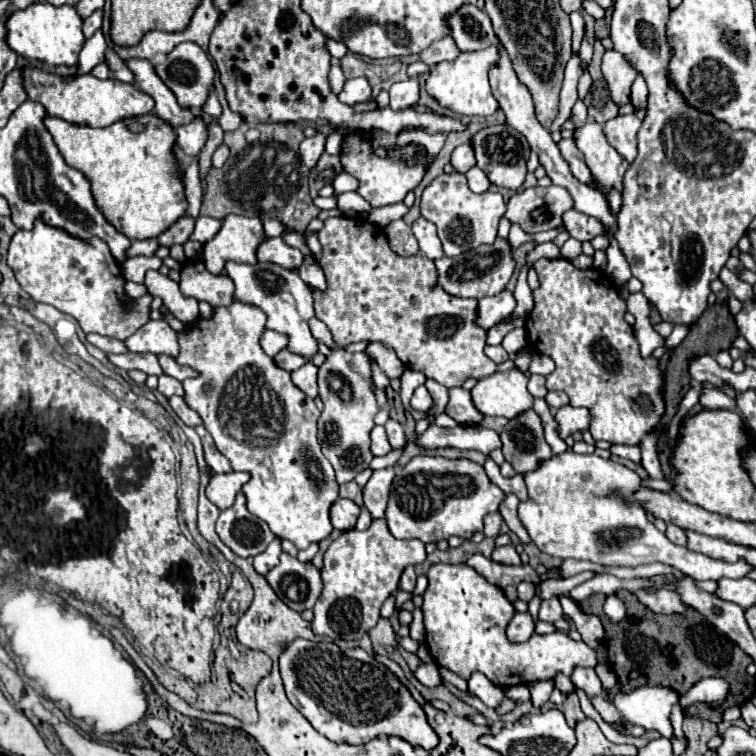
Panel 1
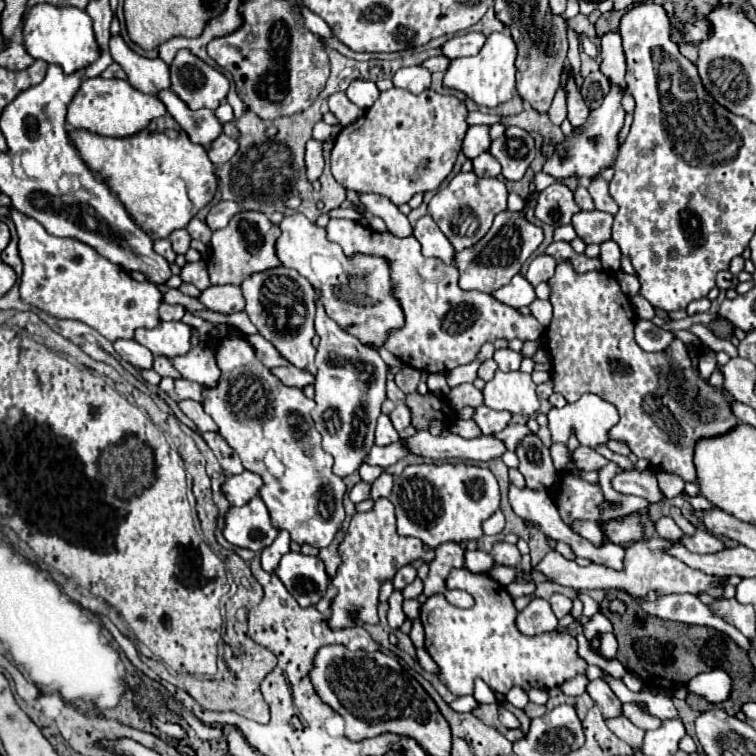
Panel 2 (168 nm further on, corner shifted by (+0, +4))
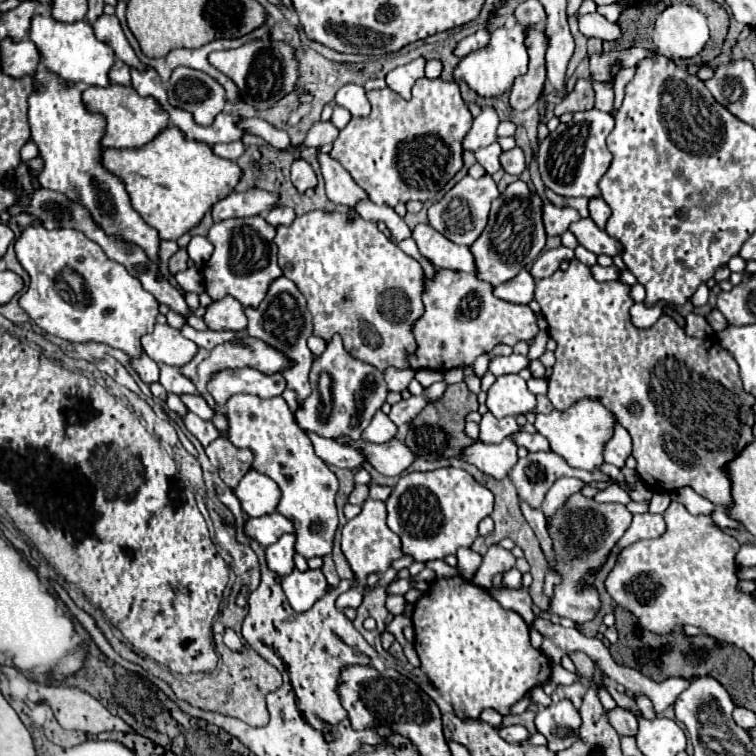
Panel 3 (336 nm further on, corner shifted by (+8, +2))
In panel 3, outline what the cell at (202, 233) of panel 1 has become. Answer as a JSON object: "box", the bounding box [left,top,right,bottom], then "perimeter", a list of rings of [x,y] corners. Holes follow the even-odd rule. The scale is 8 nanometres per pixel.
{"box":[213,188,277,222],"perimeter":[[[253,188],[247,192],[235,192],[229,194],[227,198],[219,200],[213,210],[213,222],[221,222],[227,218],[239,218],[239,216],[255,216],[255,214],[263,214],[271,208],[275,208],[277,204],[277,194],[265,192],[261,188]]]}

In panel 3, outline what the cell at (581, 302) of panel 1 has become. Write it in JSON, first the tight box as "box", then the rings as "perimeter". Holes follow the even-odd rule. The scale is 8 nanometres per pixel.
{"box":[535,258,755,506],"perimeter":[[[577,258],[569,262],[565,272],[557,270],[553,276],[535,282],[535,300],[549,322],[549,336],[557,342],[555,366],[549,376],[547,398],[557,410],[567,410],[579,398],[599,398],[633,438],[633,458],[637,460],[637,474],[655,492],[673,492],[691,486],[699,496],[711,500],[715,506],[731,506],[731,482],[725,474],[725,464],[733,460],[751,440],[751,426],[755,422],[751,404],[755,398],[741,386],[739,366],[715,338],[691,338],[669,316],[661,316],[649,330],[639,330],[631,324],[629,308],[633,300],[629,286],[623,282],[597,282],[589,266]]]}

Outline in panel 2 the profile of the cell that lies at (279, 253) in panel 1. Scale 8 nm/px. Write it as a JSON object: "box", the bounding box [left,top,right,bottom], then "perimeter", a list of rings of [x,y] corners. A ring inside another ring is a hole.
{"box":[277,212,405,348],"perimeter":[[[301,212],[285,216],[279,226],[283,232],[277,240],[279,260],[283,266],[297,270],[315,290],[319,290],[319,304],[323,304],[327,316],[333,318],[343,330],[357,336],[361,344],[379,348],[385,344],[391,330],[403,326],[405,314],[399,300],[391,294],[391,262],[387,258],[367,254],[353,254],[351,258],[345,256],[339,244],[327,240],[325,228],[317,226]]]}

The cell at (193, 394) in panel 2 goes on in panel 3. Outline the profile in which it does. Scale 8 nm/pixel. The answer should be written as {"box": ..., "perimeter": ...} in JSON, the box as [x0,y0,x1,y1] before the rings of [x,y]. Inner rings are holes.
{"box":[181,394,213,420],"perimeter":[[[181,394],[181,400],[183,400],[183,404],[191,410],[191,412],[195,412],[199,418],[203,418],[203,420],[211,420],[211,416],[213,416],[213,410],[207,406],[207,402],[201,398],[201,396],[193,396],[193,394]]]}

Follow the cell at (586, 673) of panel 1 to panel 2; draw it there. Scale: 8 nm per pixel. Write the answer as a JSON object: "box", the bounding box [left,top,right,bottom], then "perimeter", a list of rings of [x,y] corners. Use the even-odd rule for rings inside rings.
{"box":[587,680,623,720],"perimeter":[[[593,680],[589,682],[587,686],[587,692],[591,694],[591,698],[595,700],[595,704],[599,704],[599,708],[603,710],[603,716],[609,720],[609,718],[617,718],[623,714],[621,710],[621,700],[613,694],[613,690],[609,688],[609,684],[605,680]]]}

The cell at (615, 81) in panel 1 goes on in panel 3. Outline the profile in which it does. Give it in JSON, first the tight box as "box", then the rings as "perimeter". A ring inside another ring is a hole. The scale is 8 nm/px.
{"box":[539,108,615,196],"perimeter":[[[597,108],[585,110],[583,116],[579,112],[573,114],[569,124],[559,124],[555,132],[551,132],[539,146],[539,174],[547,188],[561,196],[599,196],[599,180],[611,166],[611,152],[607,150],[605,138],[615,128],[615,118],[609,112],[601,112]]]}

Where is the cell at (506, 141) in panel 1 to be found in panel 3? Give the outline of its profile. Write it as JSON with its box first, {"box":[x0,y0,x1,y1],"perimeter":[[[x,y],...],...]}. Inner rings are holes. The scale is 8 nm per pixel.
{"box":[501,146,527,174],"perimeter":[[[515,146],[513,150],[507,150],[501,154],[501,166],[507,174],[521,174],[527,164],[525,164],[525,154],[519,146]]]}

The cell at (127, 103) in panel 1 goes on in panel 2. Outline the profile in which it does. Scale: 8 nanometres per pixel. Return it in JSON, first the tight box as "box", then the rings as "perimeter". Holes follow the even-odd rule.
{"box":[67,76,167,138],"perimeter":[[[101,76],[89,78],[81,84],[79,92],[75,94],[71,108],[67,112],[67,124],[71,128],[83,128],[93,134],[111,136],[111,138],[127,138],[143,132],[153,118],[165,116],[167,110],[163,102],[153,96],[135,90],[127,80],[105,80]]]}

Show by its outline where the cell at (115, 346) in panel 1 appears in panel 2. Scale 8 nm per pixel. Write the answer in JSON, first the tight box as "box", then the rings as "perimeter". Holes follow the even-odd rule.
{"box":[113,340,153,370],"perimeter":[[[117,340],[117,342],[113,342],[113,346],[119,352],[119,356],[123,360],[127,360],[129,364],[133,364],[135,368],[139,368],[139,370],[153,368],[153,354],[151,354],[151,350],[147,350],[139,342],[135,342],[135,340]]]}

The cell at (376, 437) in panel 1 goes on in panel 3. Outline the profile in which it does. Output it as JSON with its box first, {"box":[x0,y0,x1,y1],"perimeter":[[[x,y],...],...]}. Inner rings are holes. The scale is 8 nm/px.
{"box":[361,410,397,444],"perimeter":[[[377,410],[371,424],[365,428],[361,438],[371,444],[383,444],[383,442],[393,440],[395,432],[397,432],[397,426],[389,420],[389,416],[385,416],[381,410]]]}

